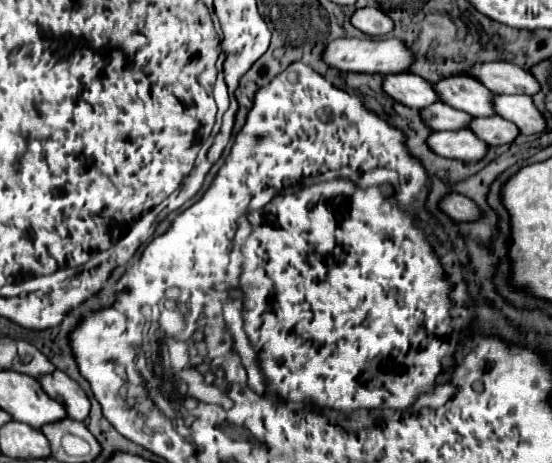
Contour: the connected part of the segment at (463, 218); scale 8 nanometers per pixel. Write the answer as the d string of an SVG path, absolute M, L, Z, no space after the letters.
M450 192L442 200L442 208L446 210L448 216L452 216L458 222L476 222L482 218L482 210L474 204L474 200L466 198L458 192Z

